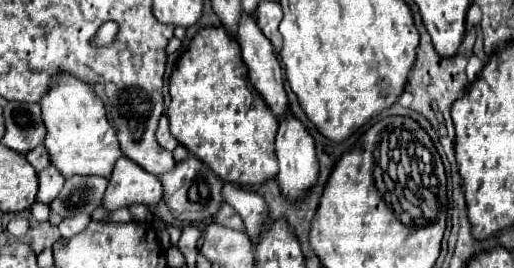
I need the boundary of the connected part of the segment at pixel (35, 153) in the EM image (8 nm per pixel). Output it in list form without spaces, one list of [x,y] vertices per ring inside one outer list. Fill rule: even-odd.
[[[37,146],[37,148],[29,150],[29,152],[25,154],[25,158],[29,160],[29,164],[31,164],[37,172],[41,172],[45,166],[49,166],[49,164],[51,164],[51,162],[49,162],[49,154],[45,152],[45,148],[43,148],[43,146]]]

